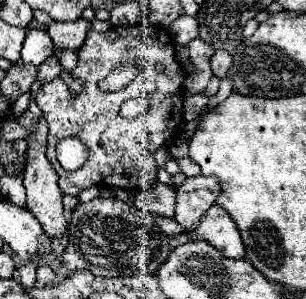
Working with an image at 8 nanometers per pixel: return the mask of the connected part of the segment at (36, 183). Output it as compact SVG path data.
M30 101L30 107L26 113L22 113L18 117L20 125L24 125L32 137L28 139L28 165L24 169L24 189L26 189L26 209L38 219L38 223L42 225L44 233L50 239L62 239L62 235L68 231L68 219L64 217L64 209L62 209L62 197L64 193L58 187L58 175L52 169L52 165L48 165L46 159L46 135L48 135L48 127L46 121L42 117L40 107Z

